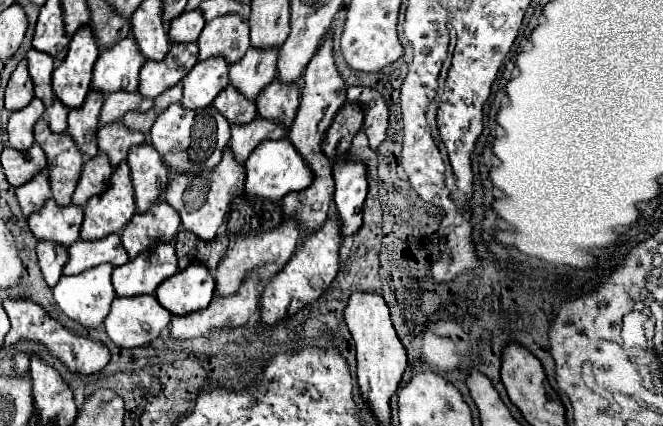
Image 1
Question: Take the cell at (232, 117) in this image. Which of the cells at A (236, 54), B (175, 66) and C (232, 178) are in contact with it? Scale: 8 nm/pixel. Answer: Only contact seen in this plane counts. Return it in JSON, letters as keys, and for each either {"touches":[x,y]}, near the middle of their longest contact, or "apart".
{"A":"apart","B":"apart","C":"apart"}

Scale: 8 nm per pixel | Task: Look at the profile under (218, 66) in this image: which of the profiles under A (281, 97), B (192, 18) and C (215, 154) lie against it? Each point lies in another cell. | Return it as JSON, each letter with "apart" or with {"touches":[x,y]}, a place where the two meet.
{"A":"apart","B":"apart","C":{"touches":[194,109]}}

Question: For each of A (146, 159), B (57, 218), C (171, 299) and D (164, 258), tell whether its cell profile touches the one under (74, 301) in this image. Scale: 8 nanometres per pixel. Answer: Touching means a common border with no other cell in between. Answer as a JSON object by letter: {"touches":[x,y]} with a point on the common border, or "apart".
{"A":"apart","B":"apart","C":"apart","D":{"touches":[111,282]}}

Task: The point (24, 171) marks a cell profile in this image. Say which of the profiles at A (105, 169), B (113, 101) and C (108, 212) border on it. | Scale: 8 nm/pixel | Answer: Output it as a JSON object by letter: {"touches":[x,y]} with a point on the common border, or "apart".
{"A":"apart","B":"apart","C":"apart"}

